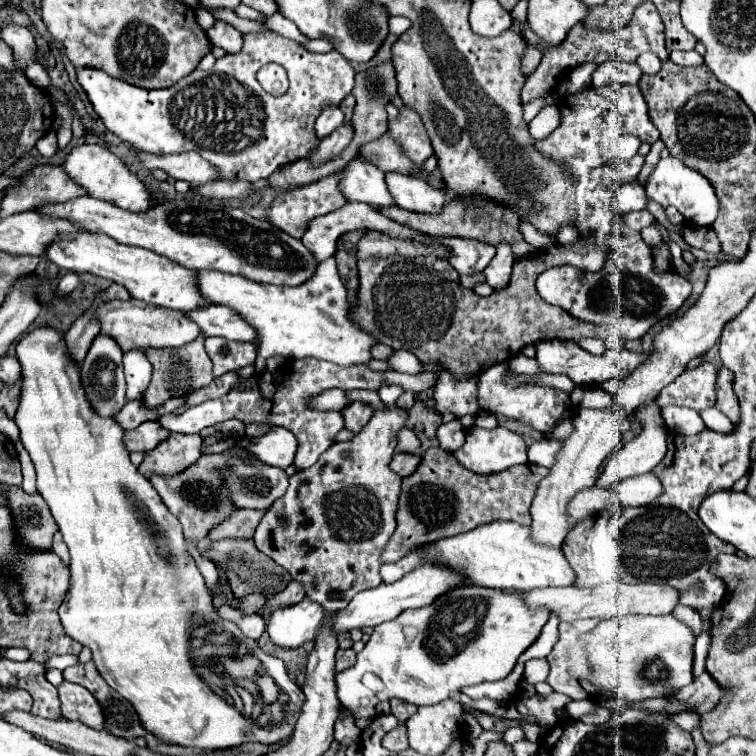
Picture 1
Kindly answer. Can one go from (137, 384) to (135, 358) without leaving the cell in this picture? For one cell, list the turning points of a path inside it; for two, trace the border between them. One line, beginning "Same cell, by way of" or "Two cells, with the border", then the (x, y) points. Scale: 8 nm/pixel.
Same cell, by way of (138, 371)

